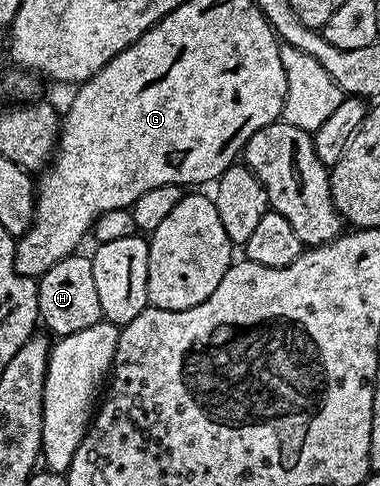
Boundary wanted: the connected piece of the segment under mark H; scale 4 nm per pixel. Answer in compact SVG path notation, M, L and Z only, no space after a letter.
M75 253L64 257L56 261L52 269L37 276L38 317L41 326L46 326L45 330L51 336L80 333L80 329L89 329L91 325L103 322L100 297L96 294L96 280L92 278L92 258L89 254L82 254Z

